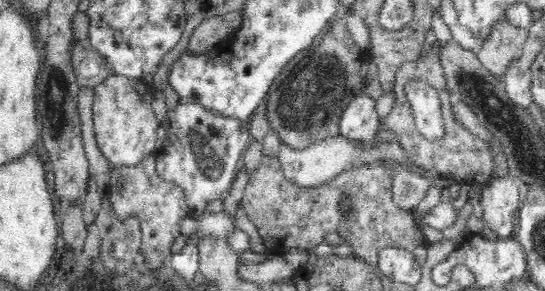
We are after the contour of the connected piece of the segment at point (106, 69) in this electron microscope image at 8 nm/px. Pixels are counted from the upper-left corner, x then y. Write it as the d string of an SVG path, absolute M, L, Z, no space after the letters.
M76 40L70 43L71 65L76 75L79 86L94 88L108 77L117 75L114 70L108 66L106 57L96 53L94 49L88 49L78 45Z

